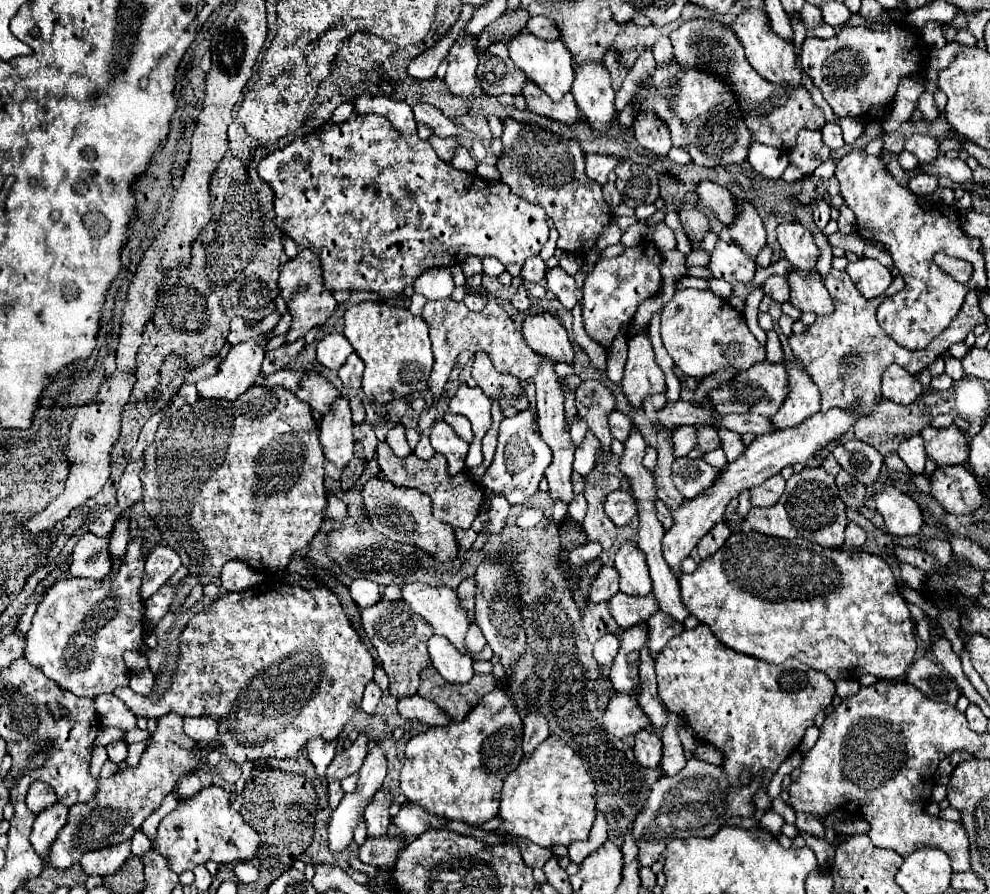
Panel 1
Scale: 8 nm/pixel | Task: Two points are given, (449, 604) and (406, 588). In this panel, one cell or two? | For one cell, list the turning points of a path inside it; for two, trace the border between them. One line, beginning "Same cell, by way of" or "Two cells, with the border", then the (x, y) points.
Same cell, by way of (426, 603)

